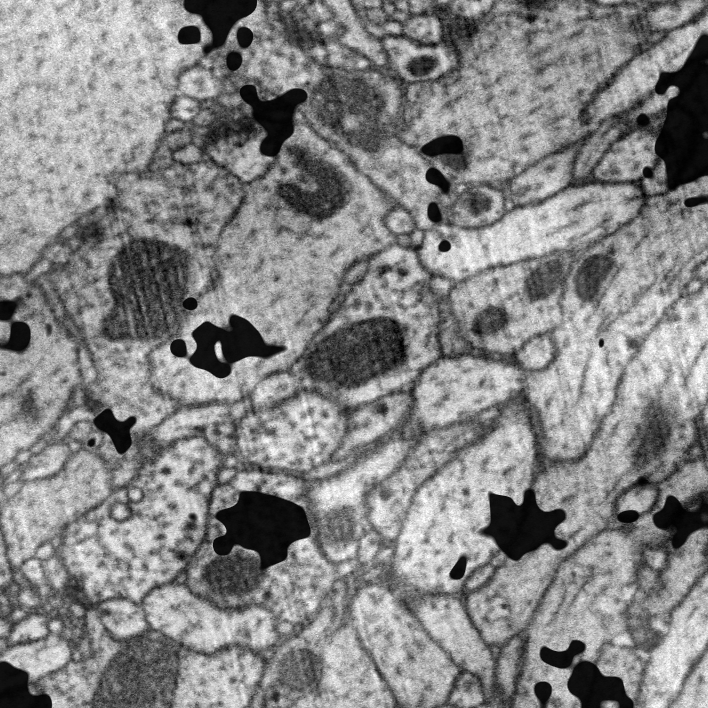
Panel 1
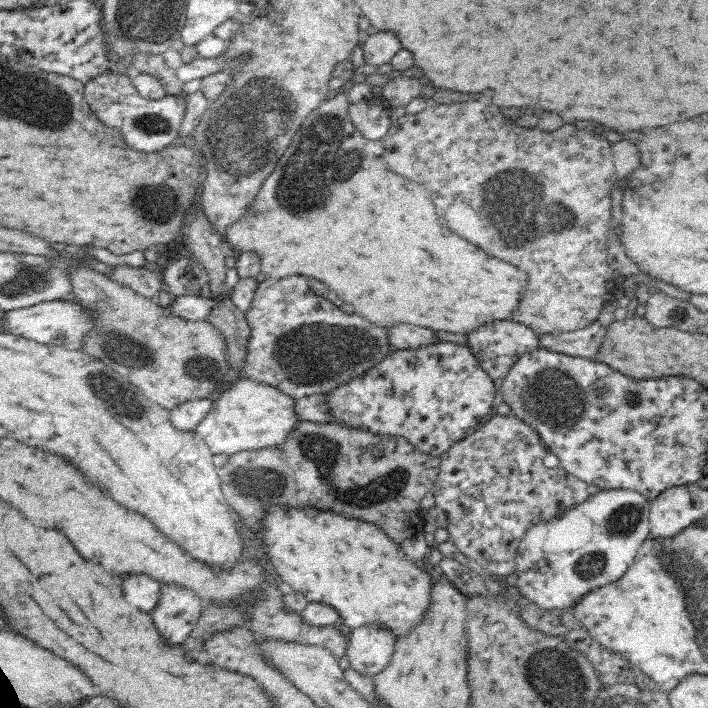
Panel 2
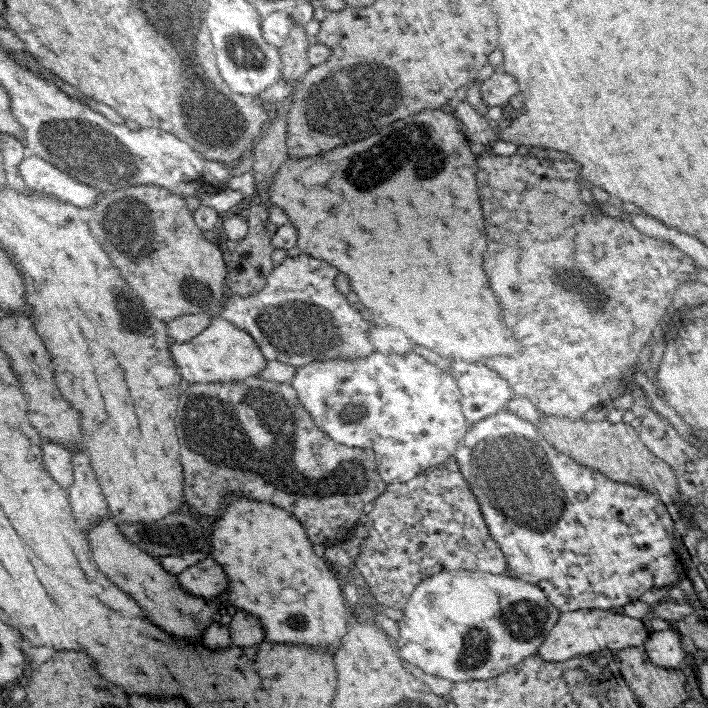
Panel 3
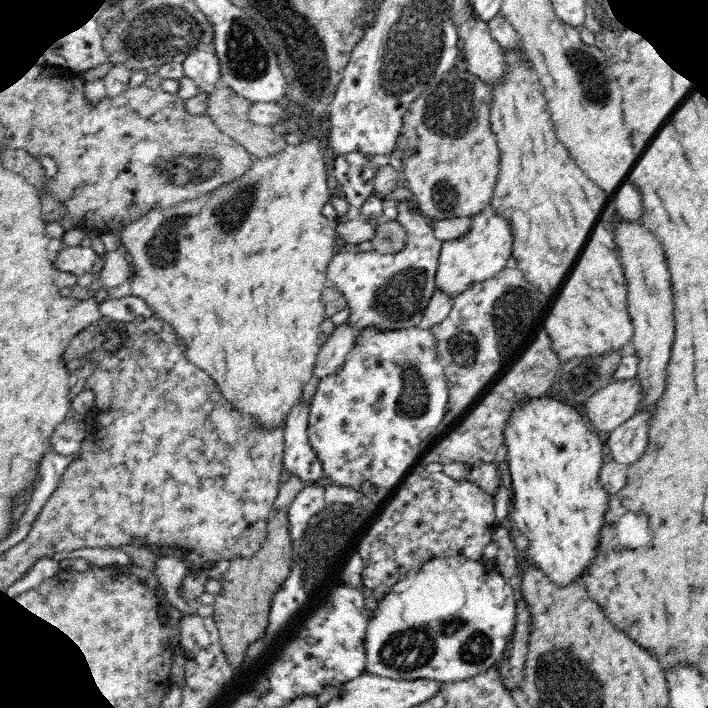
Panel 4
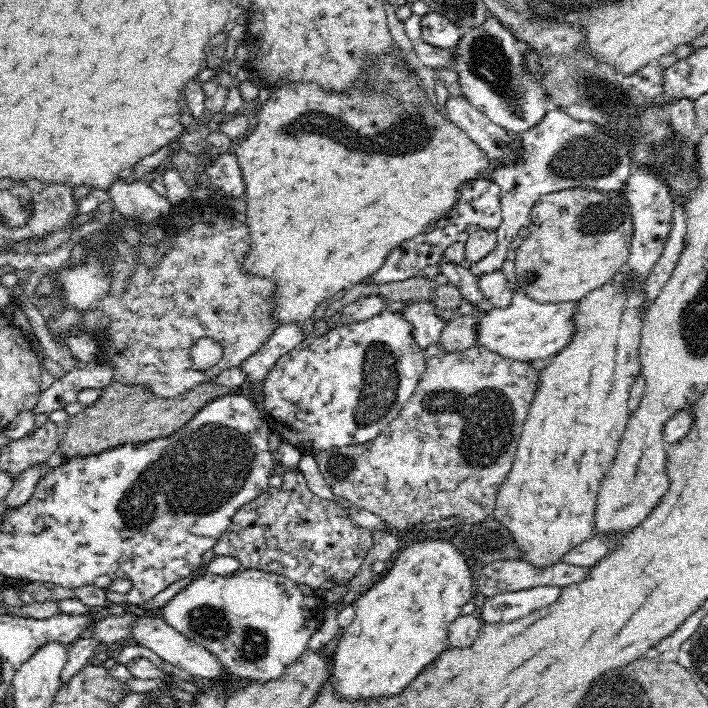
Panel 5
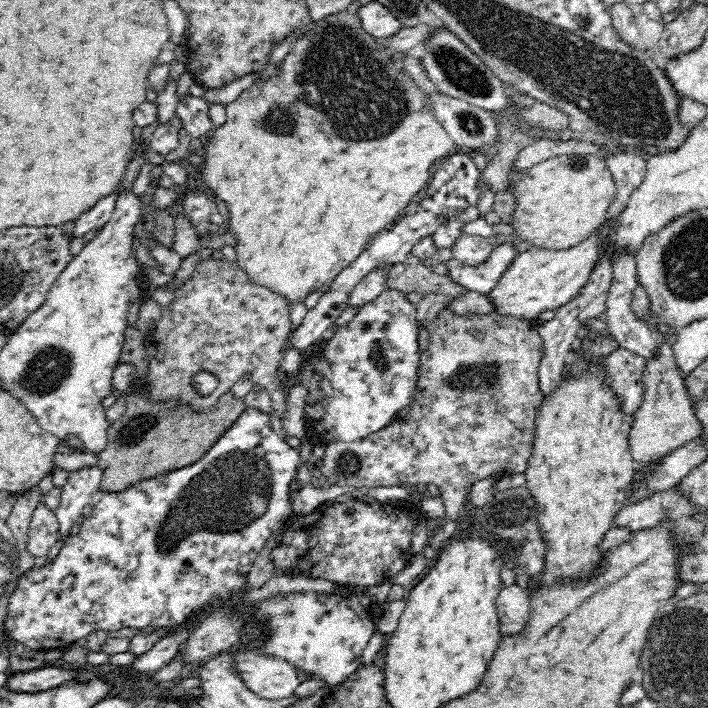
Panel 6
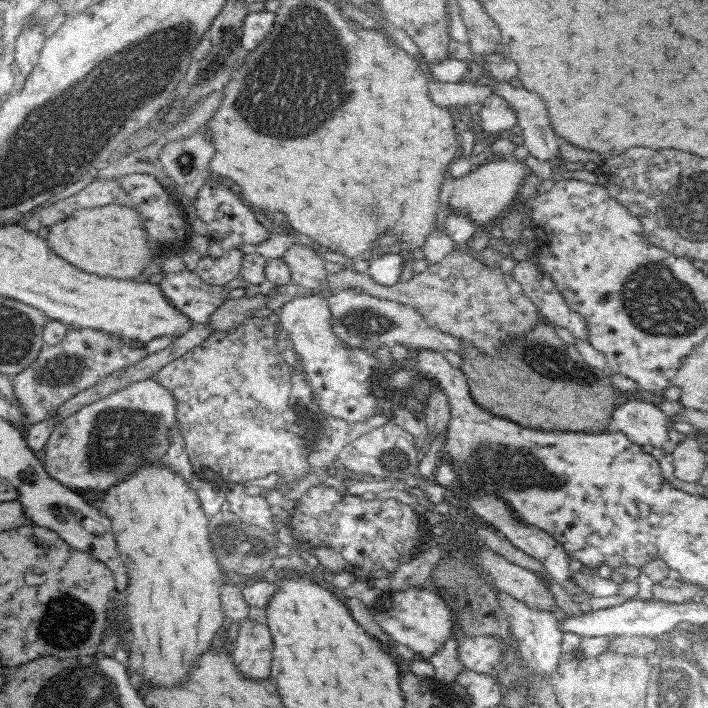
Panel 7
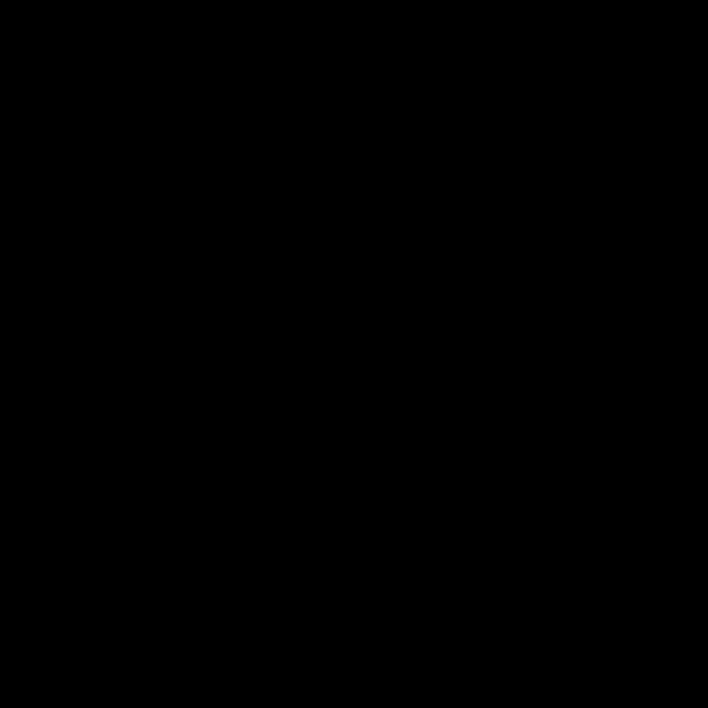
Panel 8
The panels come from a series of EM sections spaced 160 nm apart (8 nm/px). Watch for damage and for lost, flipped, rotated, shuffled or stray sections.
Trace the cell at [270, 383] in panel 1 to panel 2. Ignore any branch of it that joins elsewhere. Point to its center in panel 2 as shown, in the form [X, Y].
[404, 336]

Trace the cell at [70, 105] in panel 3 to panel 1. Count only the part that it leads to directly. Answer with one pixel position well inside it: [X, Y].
[637, 153]

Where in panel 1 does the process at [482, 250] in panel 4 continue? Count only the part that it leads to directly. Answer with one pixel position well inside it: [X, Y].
[453, 390]

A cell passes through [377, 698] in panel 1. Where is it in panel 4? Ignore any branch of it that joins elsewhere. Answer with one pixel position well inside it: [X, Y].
[591, 681]

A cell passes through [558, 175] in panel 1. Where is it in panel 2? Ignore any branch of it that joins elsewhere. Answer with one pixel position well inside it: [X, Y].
[146, 281]

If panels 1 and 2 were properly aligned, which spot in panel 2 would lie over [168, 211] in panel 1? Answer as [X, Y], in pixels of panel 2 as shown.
[464, 147]

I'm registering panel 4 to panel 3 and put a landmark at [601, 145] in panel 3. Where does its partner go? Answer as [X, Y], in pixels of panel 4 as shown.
[35, 372]

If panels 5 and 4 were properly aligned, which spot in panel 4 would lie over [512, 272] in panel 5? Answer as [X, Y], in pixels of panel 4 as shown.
[430, 198]

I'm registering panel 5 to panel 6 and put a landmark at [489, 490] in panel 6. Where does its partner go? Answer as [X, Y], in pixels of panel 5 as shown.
[460, 514]

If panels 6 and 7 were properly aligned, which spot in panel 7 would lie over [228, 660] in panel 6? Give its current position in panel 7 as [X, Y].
[537, 629]

